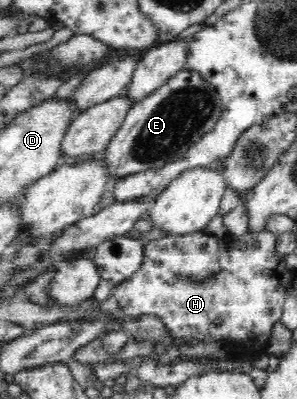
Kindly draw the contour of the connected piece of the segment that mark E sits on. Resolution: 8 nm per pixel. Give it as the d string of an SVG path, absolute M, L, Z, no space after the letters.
M183 68L178 71L165 85L158 87L143 101L133 104L125 114L121 125L108 141L107 147L100 153L104 170L109 183L107 187L113 187L118 180L128 177L139 171L147 169L159 169L166 163L179 159L187 153L188 149L199 141L202 135L210 132L219 121L222 114L222 101L220 95L203 78L190 69Z

